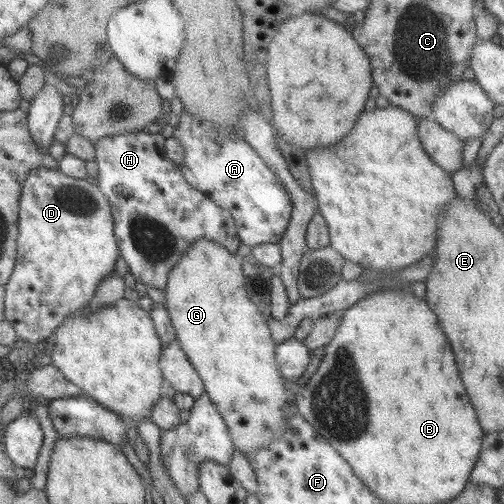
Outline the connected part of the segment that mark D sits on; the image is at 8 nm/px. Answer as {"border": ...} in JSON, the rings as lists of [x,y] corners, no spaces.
{"border":[[[39,167],[27,173],[21,185],[17,223],[15,264],[4,285],[3,316],[15,331],[16,338],[36,345],[49,337],[67,315],[86,307],[99,282],[114,273],[120,255],[107,197],[99,192],[96,184],[65,176],[58,169]]]}

